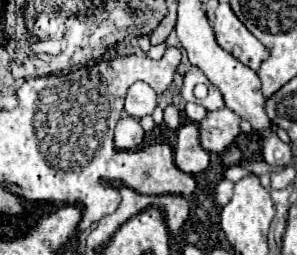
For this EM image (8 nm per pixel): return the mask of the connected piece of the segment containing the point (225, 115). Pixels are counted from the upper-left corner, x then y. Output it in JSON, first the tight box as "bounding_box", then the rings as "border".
{"bounding_box":[198,107,242,153],"border":[[[228,107],[208,111],[206,117],[198,123],[200,145],[212,153],[226,151],[226,147],[240,135],[240,121],[242,119]]]}

